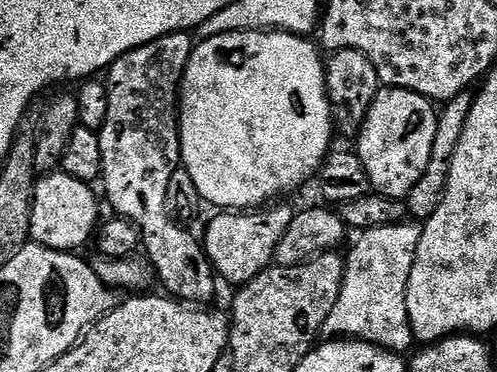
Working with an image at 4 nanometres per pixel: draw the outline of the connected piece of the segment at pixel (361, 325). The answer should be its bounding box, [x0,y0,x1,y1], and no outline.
[322,223,422,355]

